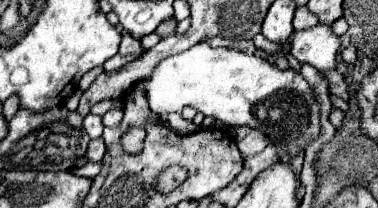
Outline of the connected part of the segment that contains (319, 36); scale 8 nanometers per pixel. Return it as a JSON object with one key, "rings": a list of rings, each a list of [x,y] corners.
{"rings":[[[316,24],[312,28],[294,32],[290,40],[292,40],[290,52],[298,62],[308,62],[322,72],[336,70],[336,54],[340,50],[340,36],[334,34],[332,26]]]}

